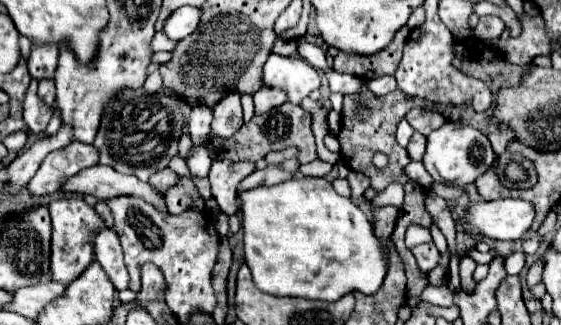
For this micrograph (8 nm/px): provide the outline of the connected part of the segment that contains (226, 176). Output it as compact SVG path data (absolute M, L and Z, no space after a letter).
M214 160L208 180L212 184L212 196L216 198L224 214L236 214L236 188L238 184L254 172L252 162L230 162Z

